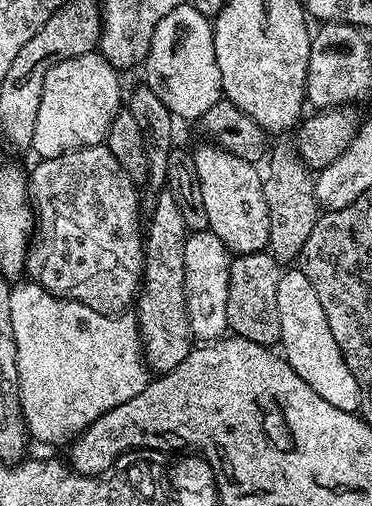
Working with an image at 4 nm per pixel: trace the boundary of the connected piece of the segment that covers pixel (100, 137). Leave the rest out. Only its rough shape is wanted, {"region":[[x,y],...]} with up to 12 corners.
{"region":[[99,51],[45,75],[30,152],[104,144],[125,97]]}

